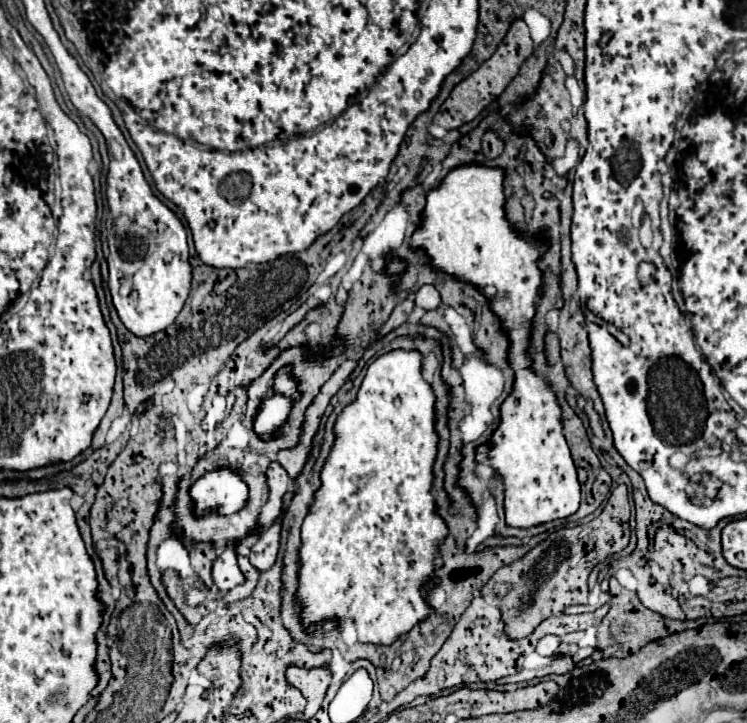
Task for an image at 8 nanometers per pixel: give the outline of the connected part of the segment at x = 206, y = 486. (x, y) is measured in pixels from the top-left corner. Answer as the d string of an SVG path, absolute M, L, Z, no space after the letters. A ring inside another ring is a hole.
M216 468L206 472L190 486L194 516L202 518L208 512L228 516L240 512L248 502L248 484L234 468Z

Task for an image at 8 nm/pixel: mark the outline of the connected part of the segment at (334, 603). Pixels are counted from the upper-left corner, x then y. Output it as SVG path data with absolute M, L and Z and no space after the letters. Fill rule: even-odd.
M394 350L390 354L384 354L368 366L364 382L358 390L358 398L342 410L342 414L338 416L338 422L334 426L338 438L334 442L334 448L332 448L332 452L326 460L326 466L324 466L322 474L320 474L322 486L316 492L318 510L310 512L304 520L304 524L302 524L302 550L300 550L302 568L300 568L300 588L298 588L298 600L304 606L302 618L304 618L306 624L322 620L322 618L330 618L330 616L352 618L356 622L360 642L372 642L372 644L386 644L388 646L398 636L408 632L414 624L418 624L420 620L424 620L432 614L430 606L422 598L422 592L424 592L424 586L430 582L428 576L430 576L430 572L436 564L436 560L434 560L436 546L444 538L444 534L448 534L448 530L446 530L446 524L442 522L442 518L434 514L434 502L432 502L432 494L430 494L432 462L434 462L434 456L436 456L438 436L434 432L434 396L430 392L430 384L424 382L424 378L422 378L420 366L422 366L422 356L418 352L404 352L404 350Z

